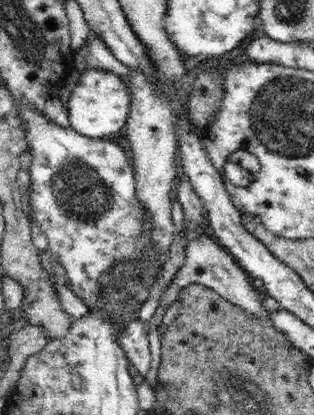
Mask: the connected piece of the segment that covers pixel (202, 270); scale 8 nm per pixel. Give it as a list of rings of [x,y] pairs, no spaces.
[[[209,231],[203,235],[194,235],[187,241],[185,247],[185,260],[183,266],[177,271],[175,278],[169,283],[163,296],[158,301],[158,306],[150,321],[149,326],[149,349],[151,352],[151,364],[148,375],[144,381],[154,384],[158,380],[158,345],[161,343],[161,335],[158,332],[158,325],[162,322],[163,315],[173,301],[179,299],[179,291],[191,283],[201,283],[210,289],[214,289],[224,299],[230,303],[241,307],[248,315],[255,315],[258,319],[269,319],[270,312],[262,306],[263,295],[254,289],[252,283],[248,280],[246,271],[241,268],[237,260],[228,251],[222,248]]]

